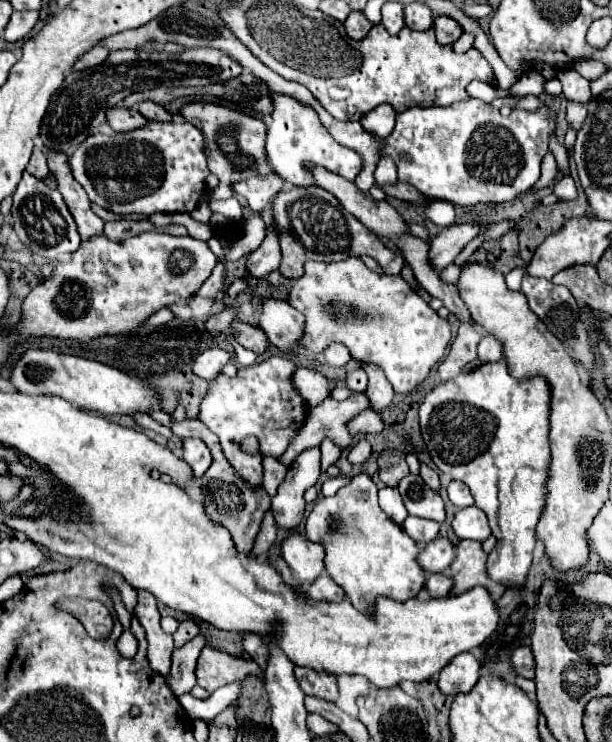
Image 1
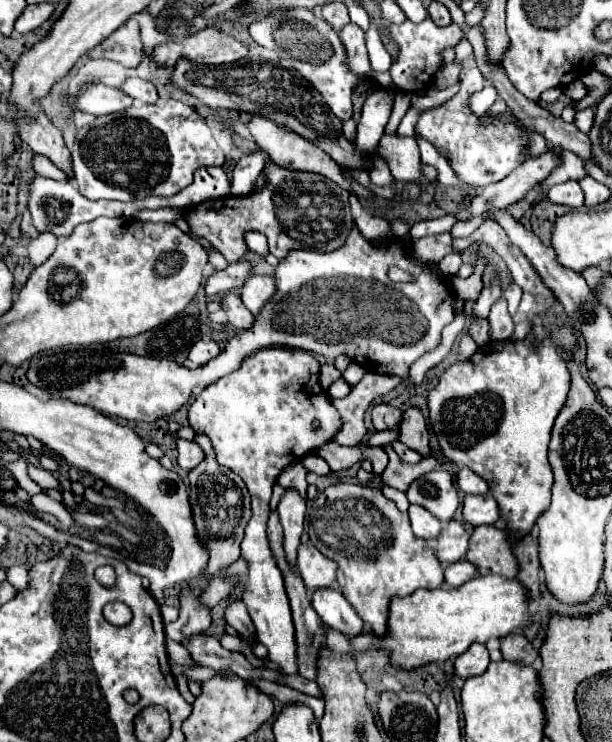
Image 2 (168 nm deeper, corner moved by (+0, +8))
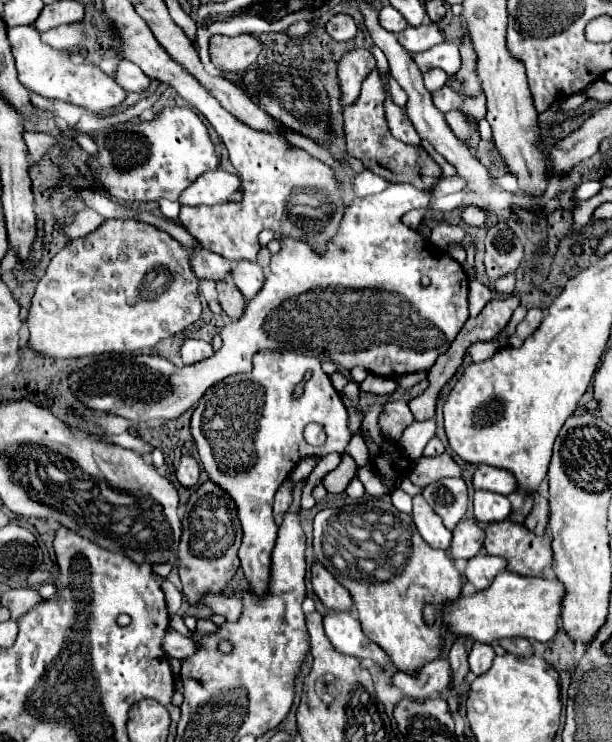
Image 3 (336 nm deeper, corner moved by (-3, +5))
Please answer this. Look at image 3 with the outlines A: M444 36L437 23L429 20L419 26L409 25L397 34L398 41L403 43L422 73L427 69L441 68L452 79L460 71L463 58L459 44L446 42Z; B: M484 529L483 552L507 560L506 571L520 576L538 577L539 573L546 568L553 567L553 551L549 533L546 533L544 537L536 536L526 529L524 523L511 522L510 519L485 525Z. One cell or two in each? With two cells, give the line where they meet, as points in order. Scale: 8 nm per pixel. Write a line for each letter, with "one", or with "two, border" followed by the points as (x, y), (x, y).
A: two, border (445, 42), (438, 43), (424, 51), (410, 53)
B: one

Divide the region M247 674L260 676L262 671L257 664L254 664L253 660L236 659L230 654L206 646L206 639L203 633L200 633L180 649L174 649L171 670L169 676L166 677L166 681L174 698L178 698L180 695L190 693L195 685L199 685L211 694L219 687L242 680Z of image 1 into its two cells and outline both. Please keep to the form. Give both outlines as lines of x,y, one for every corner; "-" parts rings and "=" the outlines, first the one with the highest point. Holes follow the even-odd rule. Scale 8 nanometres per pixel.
200,633
180,649
174,649
171,670
166,677
167,685
174,698
190,693
191,689
198,685
196,665
203,646
206,646
206,639
203,633
=
210,646
201,649
196,665
196,679
199,687
210,694
219,687
242,680
247,674
260,676
262,671
253,660
236,659

